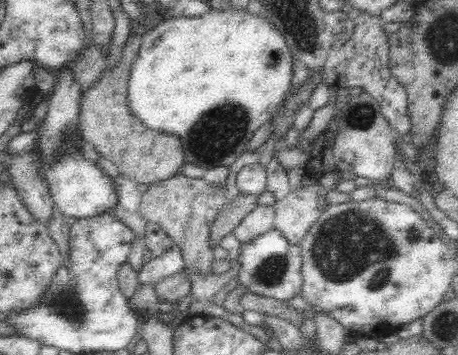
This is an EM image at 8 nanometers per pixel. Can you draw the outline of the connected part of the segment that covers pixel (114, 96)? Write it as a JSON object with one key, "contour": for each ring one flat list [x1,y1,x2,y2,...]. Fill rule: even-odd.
{"contour":[[130,34,126,39,122,58,111,71,102,72,101,79,81,95,79,118,76,128,84,141,90,142,100,157,116,165,118,174,147,186,176,176,185,163,182,143,178,137,146,129,126,108,126,88,130,66,142,45,142,36]]}

